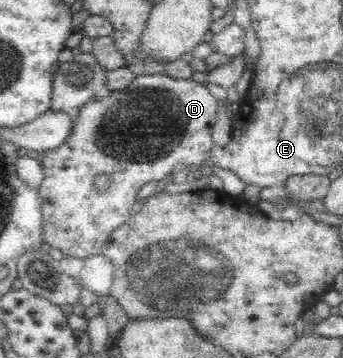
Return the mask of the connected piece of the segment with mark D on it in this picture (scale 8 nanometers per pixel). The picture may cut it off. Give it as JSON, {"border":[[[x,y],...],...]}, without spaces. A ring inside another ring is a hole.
{"border":[[[135,75],[135,78],[121,90],[104,91],[99,96],[94,97],[85,102],[83,106],[78,110],[78,116],[73,121],[73,126],[69,132],[69,136],[57,146],[57,148],[51,148],[45,152],[45,157],[40,162],[42,171],[45,178],[42,180],[40,187],[38,188],[39,195],[42,198],[42,219],[43,219],[43,242],[48,242],[51,247],[59,249],[65,257],[76,257],[85,259],[90,255],[102,254],[103,246],[109,237],[109,234],[119,226],[129,221],[131,216],[131,206],[139,201],[137,193],[140,188],[151,181],[158,181],[163,184],[167,181],[169,172],[174,169],[186,169],[187,167],[198,167],[205,165],[205,167],[211,167],[215,175],[217,175],[224,182],[224,191],[232,194],[233,196],[243,196],[243,190],[245,190],[246,184],[230,170],[215,166],[211,161],[211,151],[214,148],[213,138],[211,137],[211,130],[217,122],[217,100],[209,93],[205,84],[197,83],[194,79],[176,79],[167,75]],[[100,173],[108,174],[110,178],[110,185],[107,190],[97,190],[93,187],[93,178]]]}

